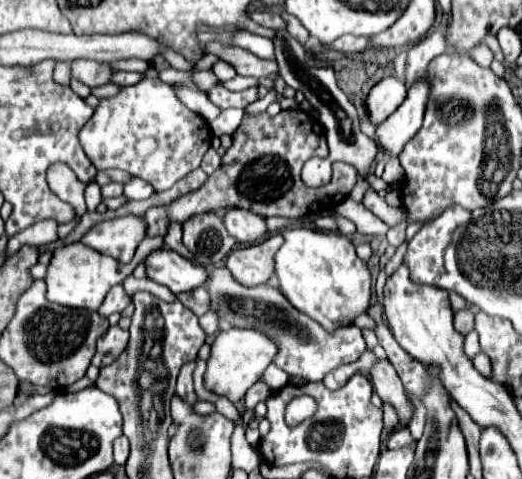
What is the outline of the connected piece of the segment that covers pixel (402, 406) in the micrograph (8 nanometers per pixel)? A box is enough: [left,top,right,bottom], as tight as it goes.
[371,359,415,427]

